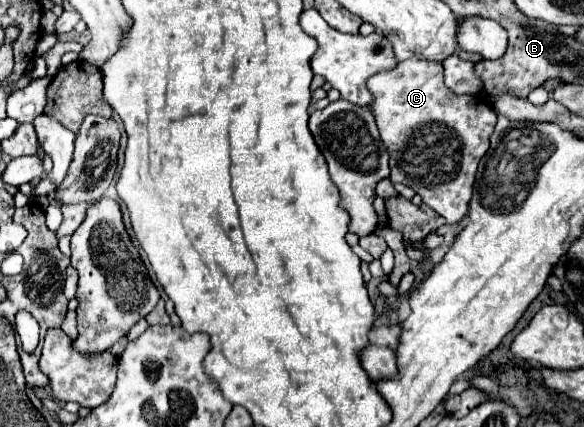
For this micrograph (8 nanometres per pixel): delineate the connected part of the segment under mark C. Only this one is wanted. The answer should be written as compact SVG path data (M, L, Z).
M407 59L391 71L379 71L367 79L373 95L371 113L389 151L391 183L403 183L421 195L447 223L467 215L479 159L489 149L497 113L483 97L457 95L443 83L441 63Z

